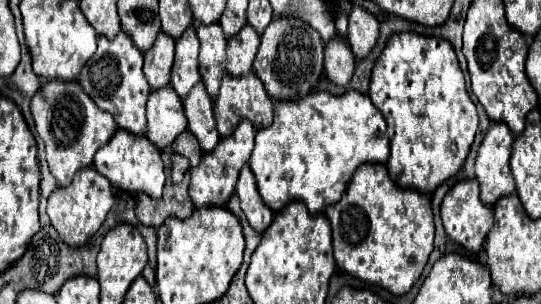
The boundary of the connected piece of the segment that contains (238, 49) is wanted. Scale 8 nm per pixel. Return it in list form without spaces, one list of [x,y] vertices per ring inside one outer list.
[[[246,24],[242,32],[228,40],[226,48],[226,72],[232,76],[242,76],[252,70],[256,50],[260,46],[260,36]]]

